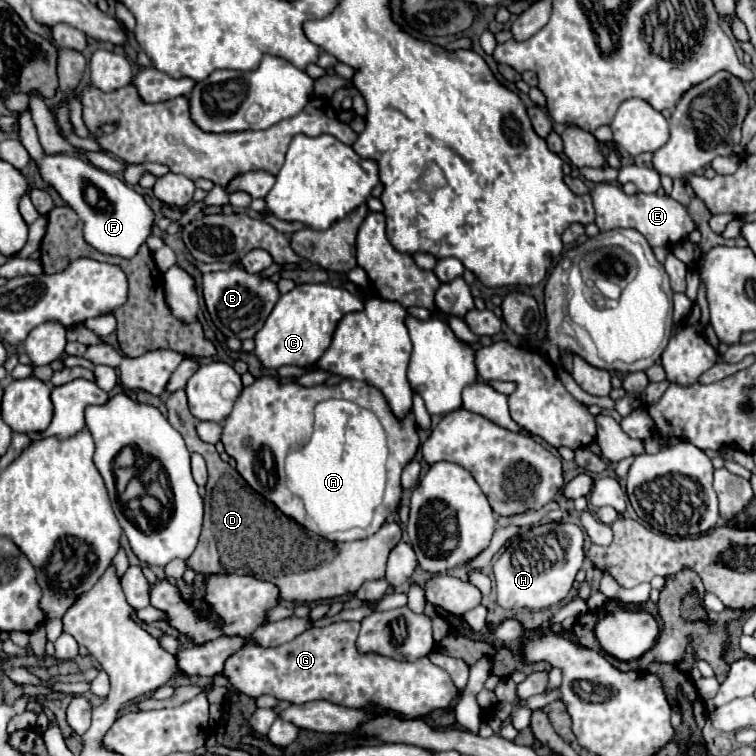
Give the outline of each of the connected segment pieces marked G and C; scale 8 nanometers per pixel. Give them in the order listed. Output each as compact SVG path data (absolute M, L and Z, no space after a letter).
M336 622L324 628L306 630L278 648L244 646L226 660L224 674L236 690L250 698L268 694L292 704L328 700L348 708L380 704L382 708L396 710L408 718L418 718L432 710L446 708L458 698L450 676L428 658L396 662L376 654L360 656L354 644L358 630L360 622Z
M298 284L294 290L280 296L264 328L260 328L254 336L254 354L264 368L276 370L284 364L300 368L312 366L330 346L332 334L342 316L348 312L360 312L362 308L364 302L344 288L330 284Z

